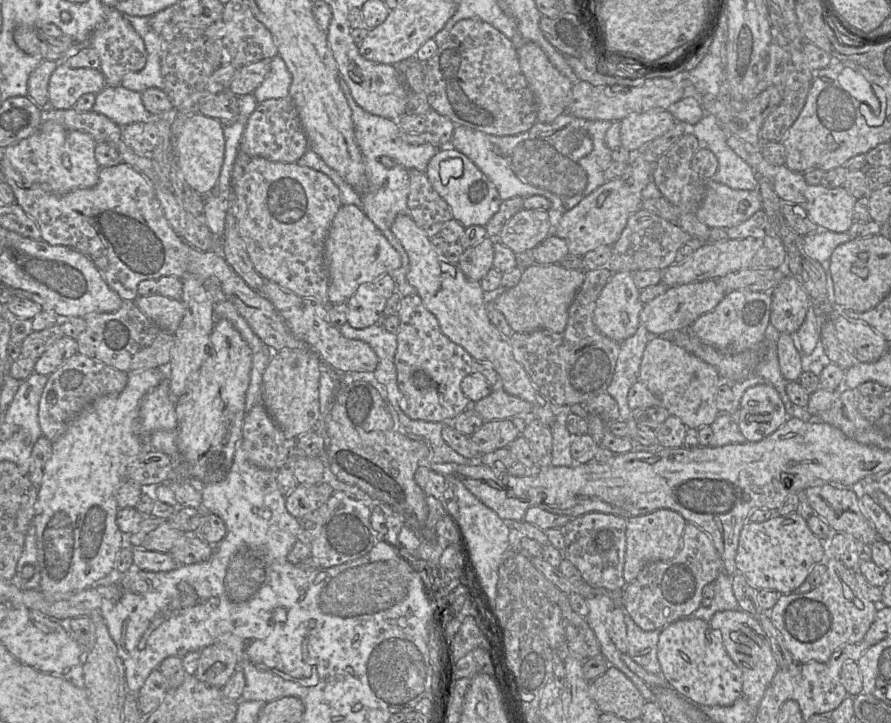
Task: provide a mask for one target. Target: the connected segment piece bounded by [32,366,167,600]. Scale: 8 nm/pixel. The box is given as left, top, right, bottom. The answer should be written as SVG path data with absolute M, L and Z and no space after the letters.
M161 366L127 373L127 385L122 392L93 400L78 414L66 432L52 442L52 455L38 488L32 520L36 532L39 589L48 598L60 600L74 595L114 572L117 554L127 544L126 536L116 524L119 510L116 490L127 480L127 465L142 452L153 450L147 448L147 442L141 436L140 404L143 397L166 377L166 368Z

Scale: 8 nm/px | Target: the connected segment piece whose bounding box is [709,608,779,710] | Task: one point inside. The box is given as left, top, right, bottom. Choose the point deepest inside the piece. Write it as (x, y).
(745, 641)

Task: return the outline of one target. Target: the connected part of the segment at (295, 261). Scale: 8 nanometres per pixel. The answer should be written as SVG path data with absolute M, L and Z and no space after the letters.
M238 151L232 169L238 231L255 270L265 279L304 298L330 306L324 247L331 223L342 206L339 189L324 173L297 163L282 163Z

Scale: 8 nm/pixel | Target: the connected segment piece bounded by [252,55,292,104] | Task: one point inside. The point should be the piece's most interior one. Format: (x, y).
(277, 83)

